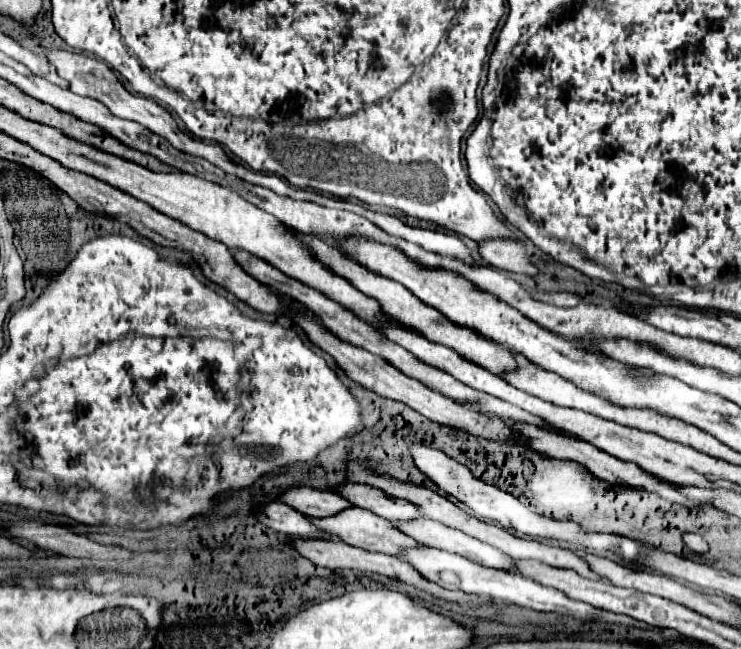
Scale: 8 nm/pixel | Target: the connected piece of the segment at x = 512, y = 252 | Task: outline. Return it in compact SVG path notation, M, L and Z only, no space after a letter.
M497 237L493 241L481 241L479 253L495 269L503 269L517 275L527 275L531 279L539 275L539 269L529 261L525 253L525 245L519 239L501 241L501 237Z

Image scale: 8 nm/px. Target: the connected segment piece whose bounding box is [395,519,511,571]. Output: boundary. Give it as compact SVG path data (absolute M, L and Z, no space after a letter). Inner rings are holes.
M411 519L411 521L397 521L395 527L401 529L401 533L415 539L419 545L457 553L457 555L467 557L469 561L511 571L511 559L505 553L501 553L499 549L495 549L487 543L481 543L481 541L465 535L463 531L451 529L439 521Z

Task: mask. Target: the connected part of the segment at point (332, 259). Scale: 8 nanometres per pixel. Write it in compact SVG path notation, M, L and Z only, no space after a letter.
M297 233L297 237L301 237L301 241L305 241L305 245L309 245L309 249L317 249L317 253L321 253L321 257L325 257L325 261L329 261L331 269L339 275L339 277L347 277L349 283L353 283L355 289L361 289L361 293L373 297L381 309L385 309L385 313L389 313L393 319L401 321L403 325L407 327L413 327L417 329L419 333L423 333L429 341L435 341L435 343L441 343L457 353L461 353L461 357L489 369L491 373L503 373L503 371L511 371L513 367L517 367L517 361L515 361L515 355L509 353L509 349L505 347L497 347L489 341L485 341L483 337L479 337L473 329L467 329L467 327L459 327L459 325L453 325L449 319L443 317L443 313L439 313L437 309L425 305L423 301L417 301L417 297L413 297L413 293L409 293L409 289L405 289L403 285L397 285L397 281L389 281L387 277L381 277L369 269L365 269L363 265L355 263L353 259L345 257L341 251L337 251L335 247L331 245L325 245L323 241L317 241L317 237L305 237L305 233Z

